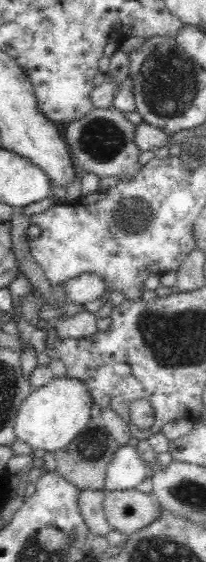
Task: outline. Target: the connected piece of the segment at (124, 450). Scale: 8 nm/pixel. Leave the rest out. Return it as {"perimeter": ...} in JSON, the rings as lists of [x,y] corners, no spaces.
{"perimeter":[[[119,447],[114,458],[108,464],[105,481],[101,488],[104,492],[130,490],[146,477],[147,463],[144,462],[134,447]]]}

